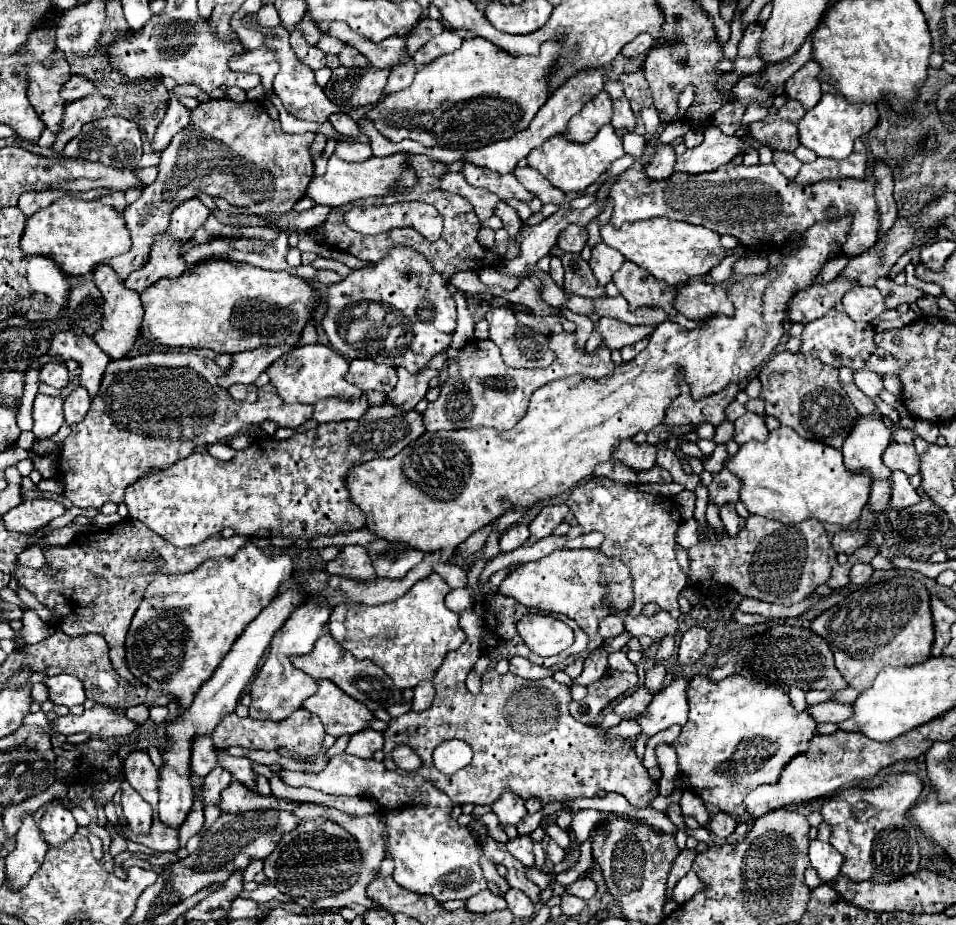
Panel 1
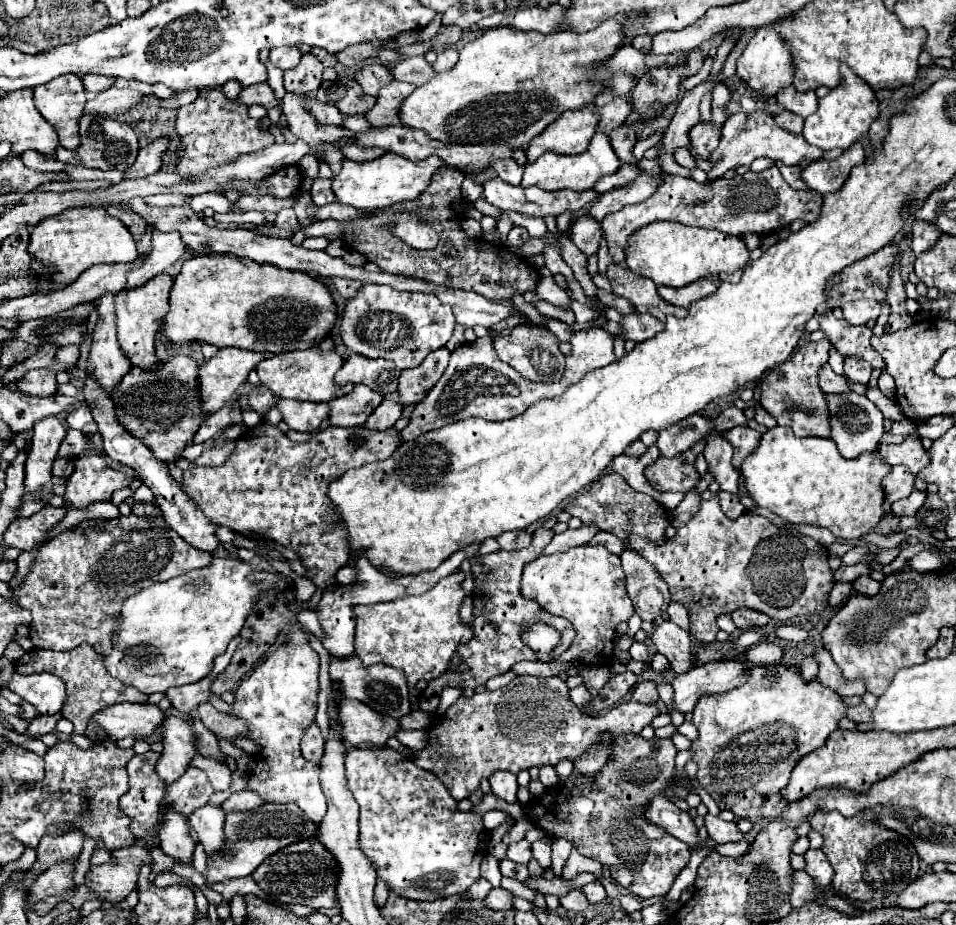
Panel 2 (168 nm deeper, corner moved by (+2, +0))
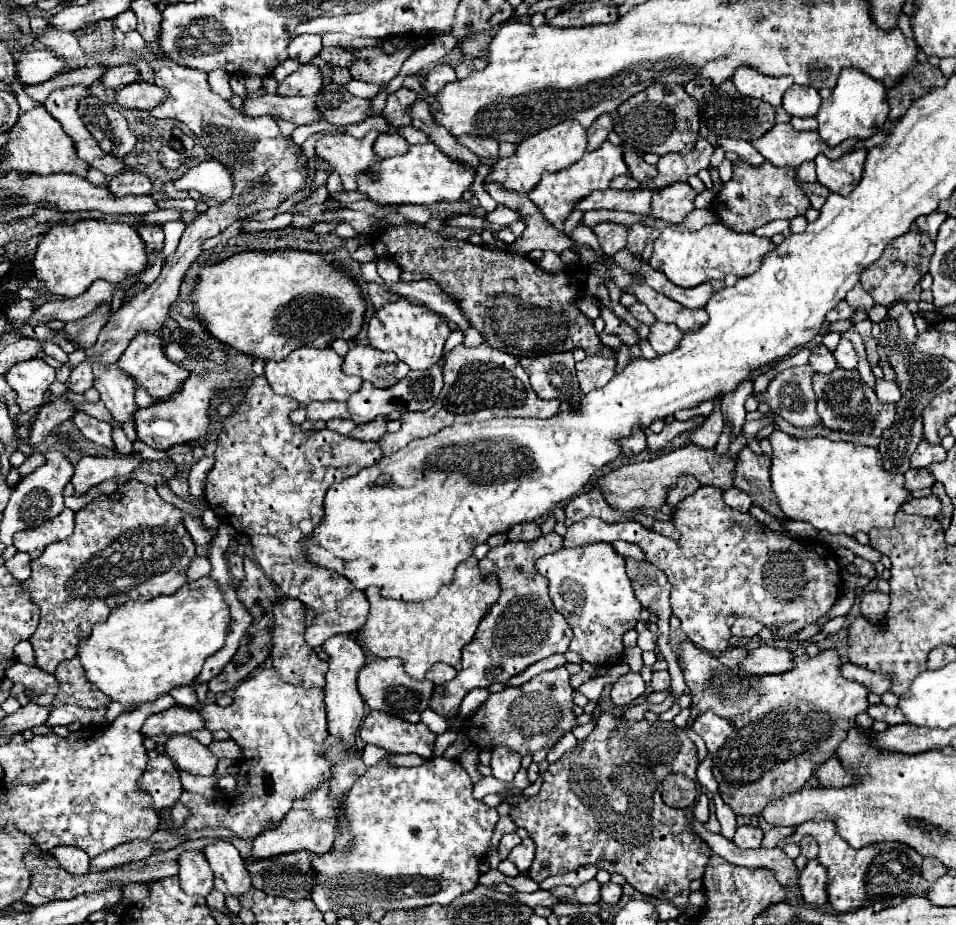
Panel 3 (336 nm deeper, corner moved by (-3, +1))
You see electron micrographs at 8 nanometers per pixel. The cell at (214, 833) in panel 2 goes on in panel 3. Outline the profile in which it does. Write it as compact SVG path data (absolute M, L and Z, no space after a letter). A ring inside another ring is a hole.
M216 839L204 847L204 855L214 871L214 887L224 895L244 895L250 889L250 875L240 851L226 839Z

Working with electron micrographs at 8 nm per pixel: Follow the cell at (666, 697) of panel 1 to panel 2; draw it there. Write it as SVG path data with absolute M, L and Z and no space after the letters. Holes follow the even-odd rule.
M719 660L711 664L701 664L689 670L687 674L675 676L671 682L675 690L675 708L683 714L693 712L697 700L705 696L705 692L721 694L745 680L745 672L749 672L749 666L745 662L737 660Z

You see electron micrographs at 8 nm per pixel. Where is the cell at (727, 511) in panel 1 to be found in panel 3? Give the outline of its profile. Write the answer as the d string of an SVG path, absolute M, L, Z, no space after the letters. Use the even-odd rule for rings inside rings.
M730 487L724 491L724 503L736 511L742 511L742 513L746 513L752 507L752 499L746 493L738 491L736 487Z

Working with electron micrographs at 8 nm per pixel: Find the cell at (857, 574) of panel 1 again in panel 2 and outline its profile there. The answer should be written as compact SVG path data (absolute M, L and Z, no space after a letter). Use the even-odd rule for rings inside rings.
M861 576L853 582L853 590L857 594L865 594L865 596L875 596L879 592L879 588L881 588L881 584L877 580L873 580L871 576Z

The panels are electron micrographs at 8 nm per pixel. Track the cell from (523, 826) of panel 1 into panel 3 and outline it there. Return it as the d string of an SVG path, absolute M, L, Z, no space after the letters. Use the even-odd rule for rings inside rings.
M508 833L508 835L504 835L502 839L500 839L500 845L498 845L498 851L500 851L500 859L506 859L508 857L508 853L520 843L522 839L516 835L516 833Z

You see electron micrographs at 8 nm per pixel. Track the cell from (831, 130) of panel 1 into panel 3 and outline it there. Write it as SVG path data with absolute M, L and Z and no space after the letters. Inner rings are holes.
M844 69L838 77L836 87L832 89L832 95L826 101L822 101L822 107L816 115L818 135L830 147L842 143L844 139L870 139L882 129L886 117L886 87L858 69Z

